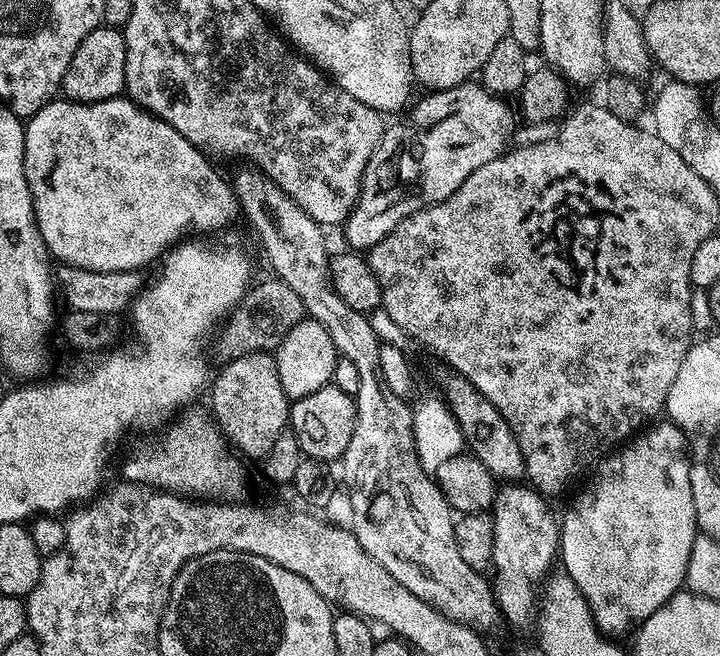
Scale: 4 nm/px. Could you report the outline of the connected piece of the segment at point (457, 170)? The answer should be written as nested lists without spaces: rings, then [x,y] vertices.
[[[465,82],[453,88],[442,88],[427,93],[425,100],[415,101],[416,109],[405,118],[401,124],[387,129],[380,145],[374,150],[370,162],[366,166],[364,181],[360,187],[360,197],[356,205],[342,225],[344,236],[348,239],[347,247],[352,250],[371,250],[376,244],[385,240],[398,225],[415,212],[423,212],[431,204],[440,204],[478,166],[486,166],[494,158],[505,151],[514,131],[512,112],[505,101],[488,93],[483,86],[476,82]]]

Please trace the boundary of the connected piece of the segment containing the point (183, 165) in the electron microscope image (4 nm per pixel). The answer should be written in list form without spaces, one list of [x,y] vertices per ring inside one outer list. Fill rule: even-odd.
[[[54,98],[42,110],[27,117],[24,130],[24,173],[30,186],[32,205],[36,211],[36,225],[42,234],[45,246],[60,264],[78,266],[82,270],[95,272],[134,272],[143,269],[143,264],[151,260],[159,261],[185,235],[187,228],[197,228],[204,232],[207,228],[224,228],[235,216],[238,216],[238,201],[231,183],[216,173],[216,168],[207,160],[205,153],[191,144],[174,126],[147,112],[140,105],[127,98],[99,100],[93,104],[79,104],[76,100]]]

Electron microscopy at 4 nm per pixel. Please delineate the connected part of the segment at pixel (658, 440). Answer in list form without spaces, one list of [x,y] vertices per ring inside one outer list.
[[[671,422],[663,423],[664,424],[653,423],[647,430],[633,435],[619,450],[605,455],[603,459],[595,465],[595,468],[597,467],[596,477],[593,478],[592,485],[590,485],[585,492],[580,492],[573,498],[572,505],[565,510],[564,516],[562,512],[558,520],[560,525],[560,551],[558,556],[562,564],[564,560],[563,571],[575,582],[578,586],[578,590],[582,590],[586,602],[592,607],[592,616],[595,618],[596,624],[599,625],[601,631],[606,634],[624,632],[628,627],[630,627],[629,629],[633,627],[632,620],[642,622],[646,618],[650,618],[650,614],[654,614],[654,610],[661,608],[668,599],[675,596],[677,592],[685,587],[688,579],[690,550],[696,541],[698,529],[696,527],[696,519],[694,518],[694,502],[690,498],[690,460],[687,460],[688,452],[684,449],[686,434],[681,428],[676,427],[676,425]]]

